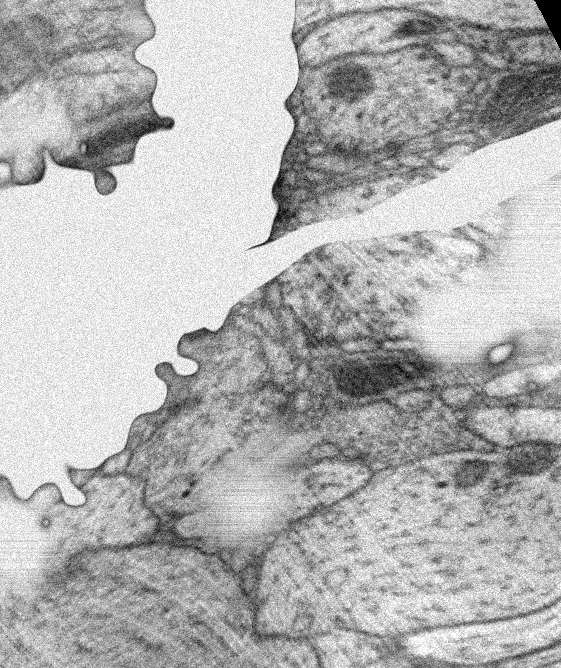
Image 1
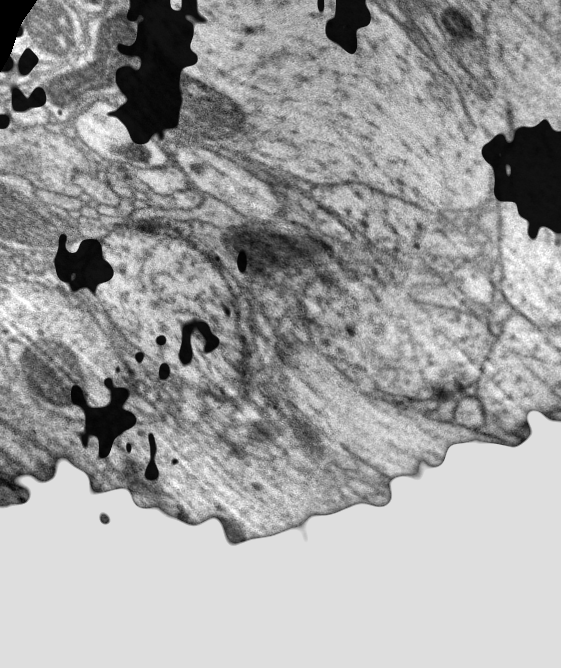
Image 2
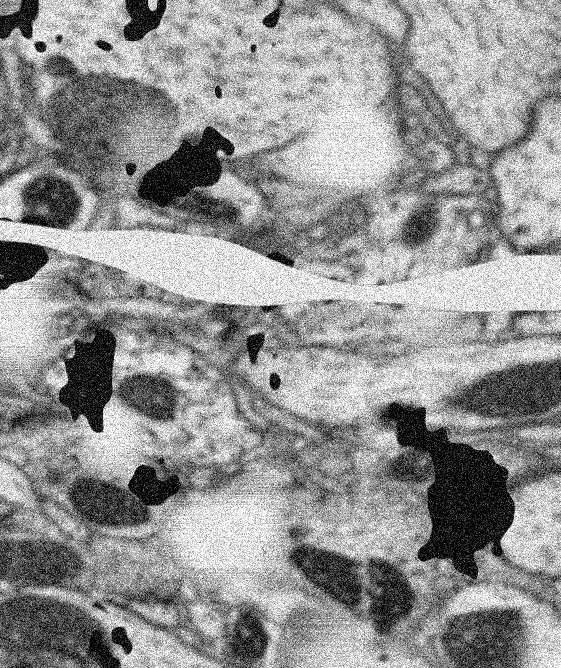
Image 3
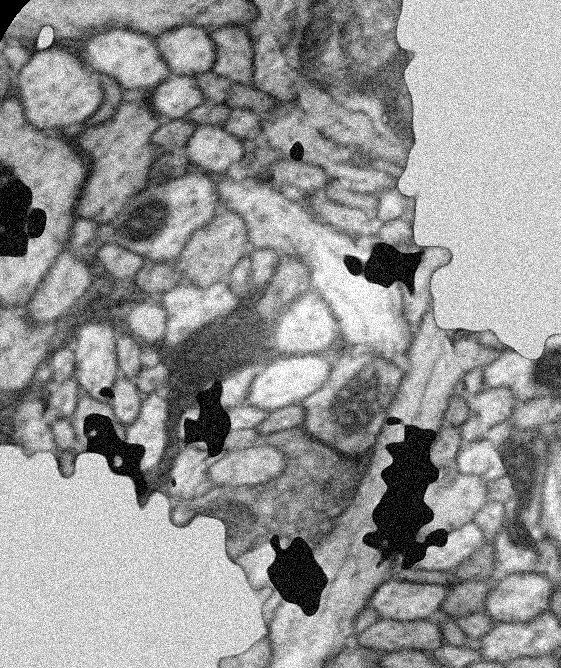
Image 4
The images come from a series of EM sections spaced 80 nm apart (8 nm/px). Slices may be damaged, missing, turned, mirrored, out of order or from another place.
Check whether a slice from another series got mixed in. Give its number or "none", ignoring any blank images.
4

